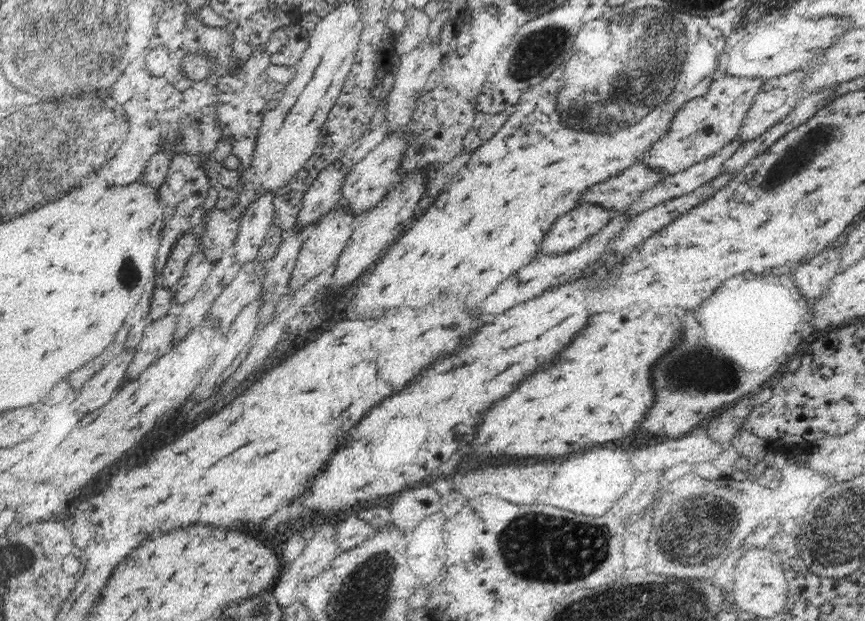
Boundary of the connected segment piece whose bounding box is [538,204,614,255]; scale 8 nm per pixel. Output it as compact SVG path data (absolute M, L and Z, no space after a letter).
M584 204L560 216L540 243L538 254L564 254L576 250L587 238L604 228L614 216L608 208Z

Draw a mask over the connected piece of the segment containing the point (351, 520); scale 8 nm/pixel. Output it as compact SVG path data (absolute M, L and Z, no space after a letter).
M353 513L341 517L338 523L336 539L340 551L346 551L363 544L376 532L376 521L366 522Z

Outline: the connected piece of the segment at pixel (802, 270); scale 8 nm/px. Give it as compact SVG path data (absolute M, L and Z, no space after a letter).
M826 248L824 252L816 255L816 258L808 260L806 264L798 266L794 270L796 286L808 300L819 299L823 292L831 284L831 280L843 268L841 250Z

